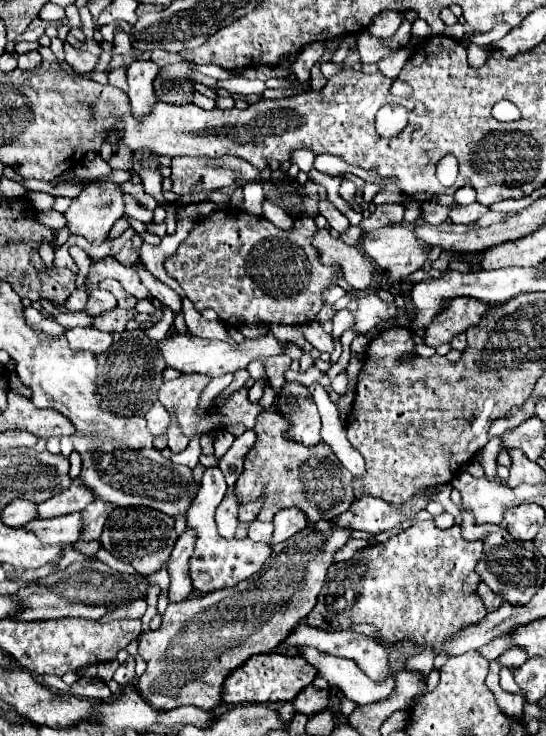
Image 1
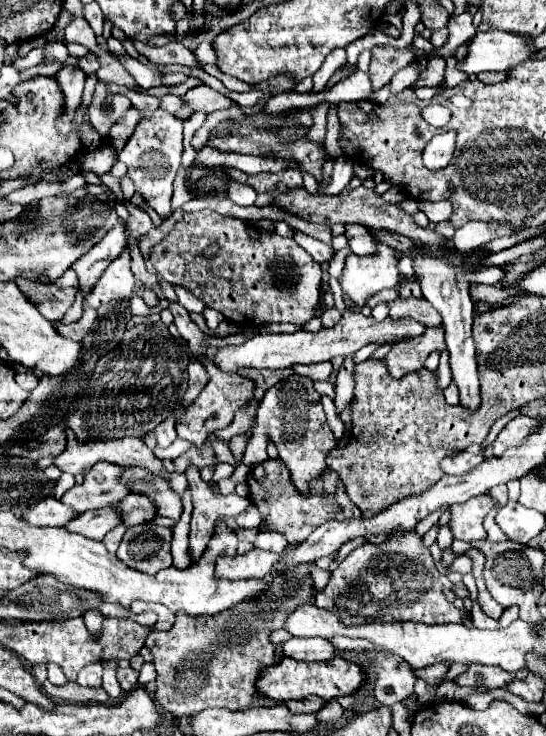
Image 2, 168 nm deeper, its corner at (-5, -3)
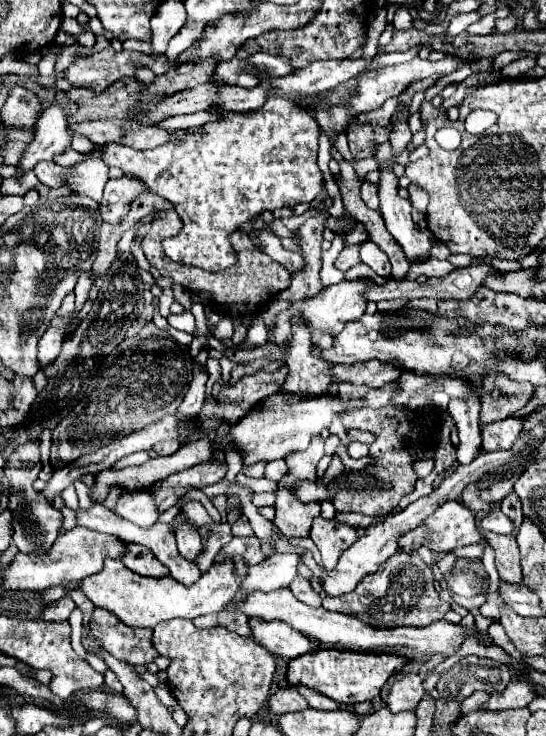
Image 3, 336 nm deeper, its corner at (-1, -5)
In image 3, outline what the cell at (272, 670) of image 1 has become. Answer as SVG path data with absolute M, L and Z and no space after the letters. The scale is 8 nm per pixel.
M319 649L313 653L305 653L293 661L289 661L287 679L289 685L305 685L315 689L341 705L353 705L361 701L371 701L379 695L381 687L389 681L391 675L401 671L407 665L407 659L387 653L353 653L339 649Z

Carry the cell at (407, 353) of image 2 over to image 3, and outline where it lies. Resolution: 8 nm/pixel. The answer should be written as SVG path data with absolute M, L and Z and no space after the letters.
M369 361L365 365L331 365L331 383L355 383L367 387L383 387L395 381L401 373L381 365L379 361Z

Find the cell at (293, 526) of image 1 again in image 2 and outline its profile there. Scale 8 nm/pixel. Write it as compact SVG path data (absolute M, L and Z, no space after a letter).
M267 531L267 533L259 533L259 537L255 539L255 547L257 549L269 549L269 551L283 551L287 545L287 539L281 531Z

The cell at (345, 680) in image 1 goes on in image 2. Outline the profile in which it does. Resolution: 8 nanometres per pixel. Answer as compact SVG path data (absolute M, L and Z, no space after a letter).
M291 637L283 643L285 657L313 663L313 661L331 661L335 657L335 647L321 637Z

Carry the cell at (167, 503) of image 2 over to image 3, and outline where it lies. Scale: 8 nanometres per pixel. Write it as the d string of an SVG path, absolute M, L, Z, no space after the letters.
M181 529L181 533L177 533L177 547L181 557L185 557L187 561L195 561L195 557L201 553L199 533L185 533L185 529Z

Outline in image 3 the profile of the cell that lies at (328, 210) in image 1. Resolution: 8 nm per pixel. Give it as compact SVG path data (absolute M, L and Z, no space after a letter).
M365 241L361 245L361 261L367 263L379 277L383 279L391 277L391 263L387 255L377 245L373 245L373 241Z

